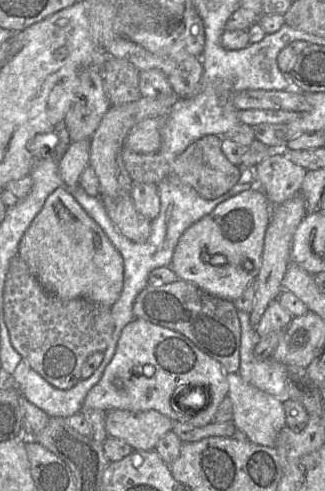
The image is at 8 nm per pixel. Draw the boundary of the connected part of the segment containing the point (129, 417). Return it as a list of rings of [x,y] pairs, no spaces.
[[[112,409],[107,411],[105,418],[105,431],[107,437],[117,438],[129,444],[133,450],[154,450],[158,441],[167,432],[172,431],[173,421],[156,410],[132,412]]]

